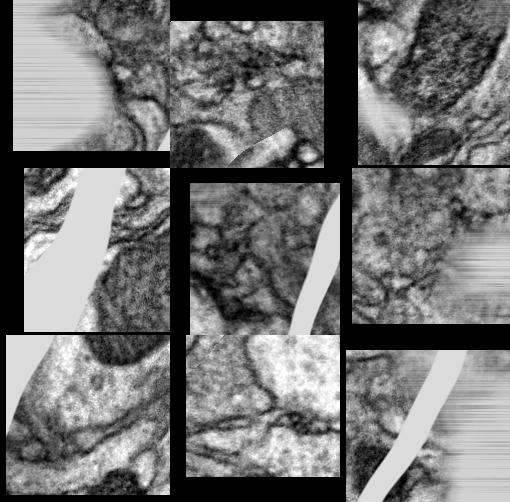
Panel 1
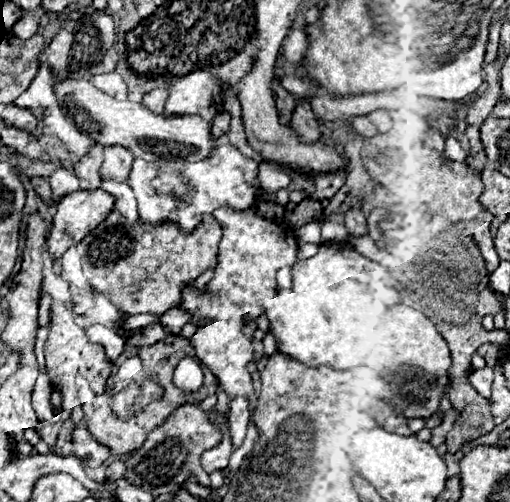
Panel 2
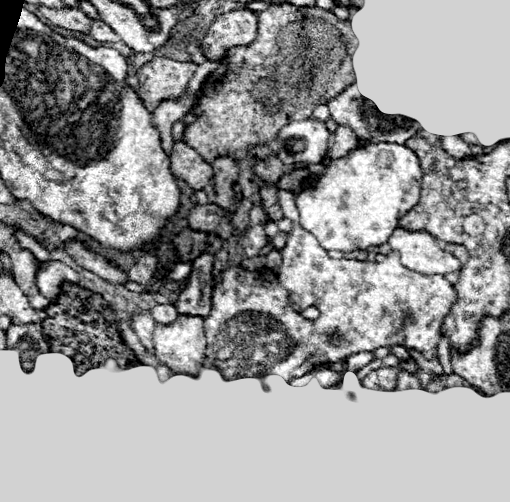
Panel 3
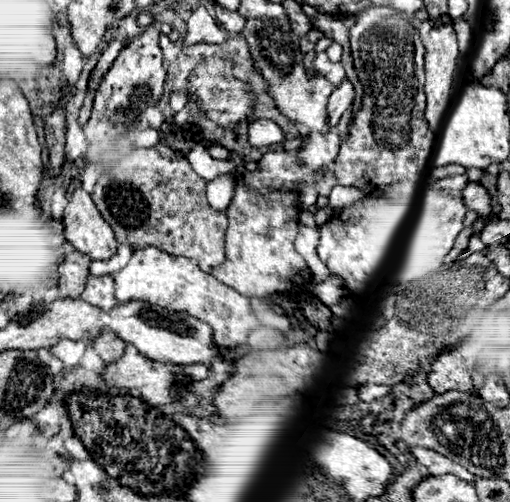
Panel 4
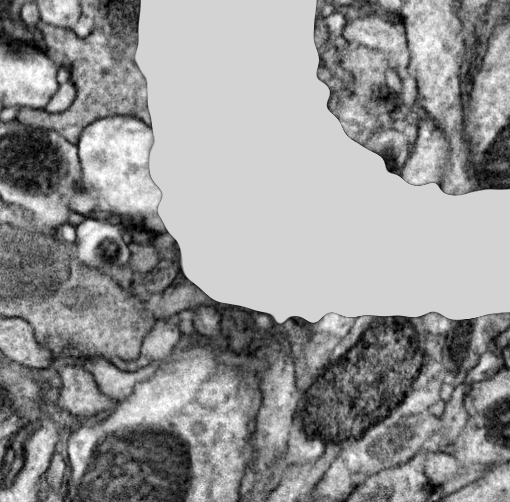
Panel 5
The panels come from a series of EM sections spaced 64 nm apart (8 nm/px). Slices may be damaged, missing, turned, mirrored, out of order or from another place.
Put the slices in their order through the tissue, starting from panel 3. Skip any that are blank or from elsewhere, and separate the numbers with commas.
3, 5, 1, 2, 4

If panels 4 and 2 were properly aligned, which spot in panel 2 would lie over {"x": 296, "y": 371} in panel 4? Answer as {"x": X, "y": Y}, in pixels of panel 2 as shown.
{"x": 295, "y": 153}

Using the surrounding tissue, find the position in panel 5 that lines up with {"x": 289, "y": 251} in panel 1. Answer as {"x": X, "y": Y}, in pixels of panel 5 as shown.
{"x": 197, "y": 310}

